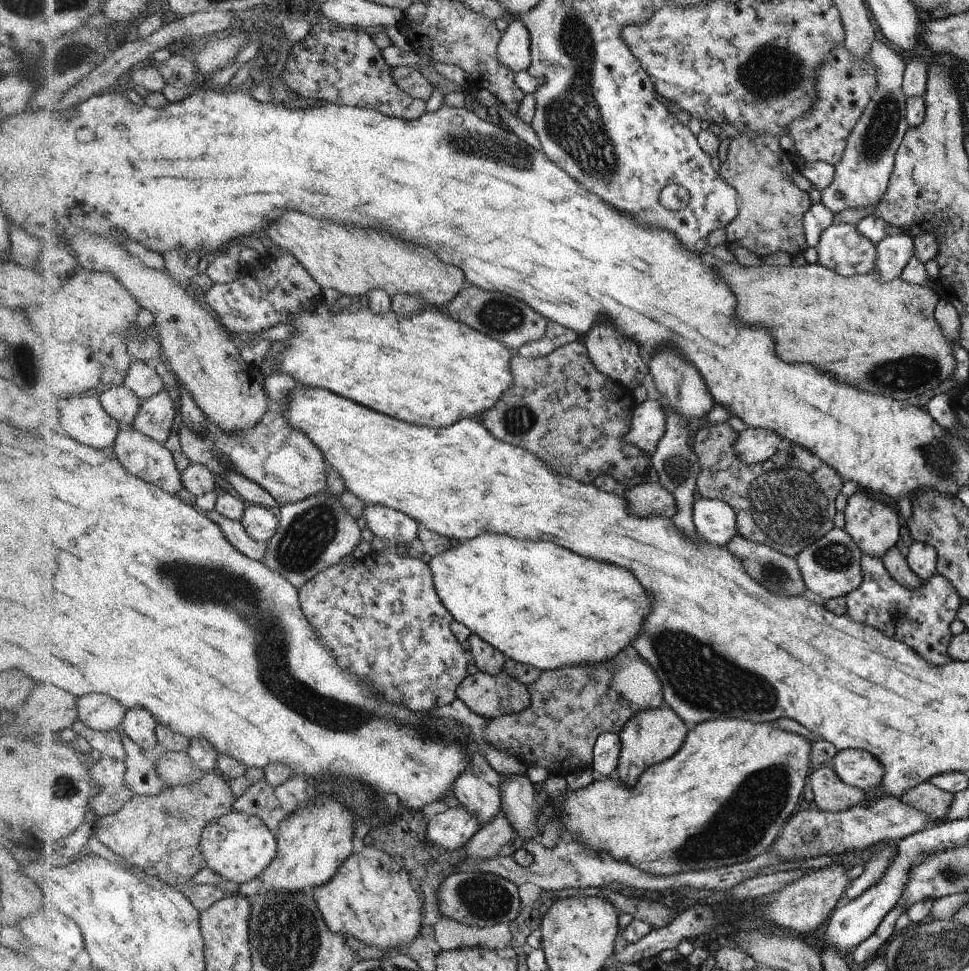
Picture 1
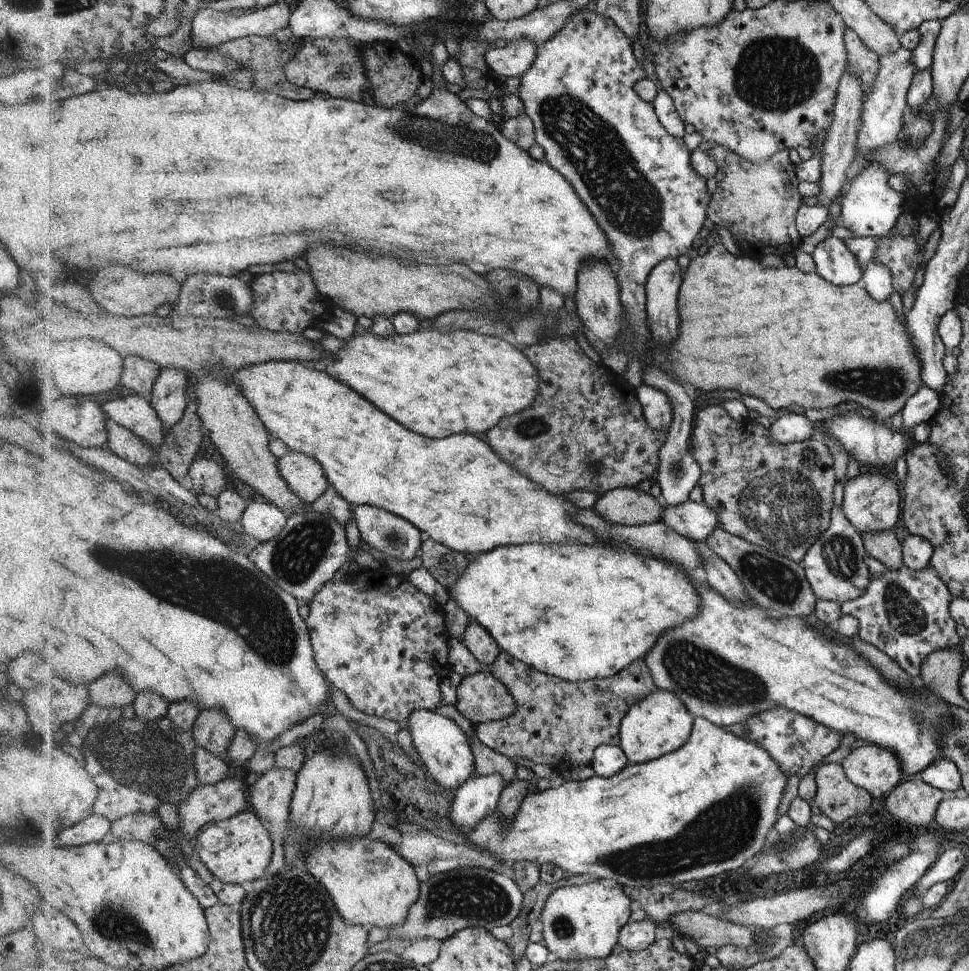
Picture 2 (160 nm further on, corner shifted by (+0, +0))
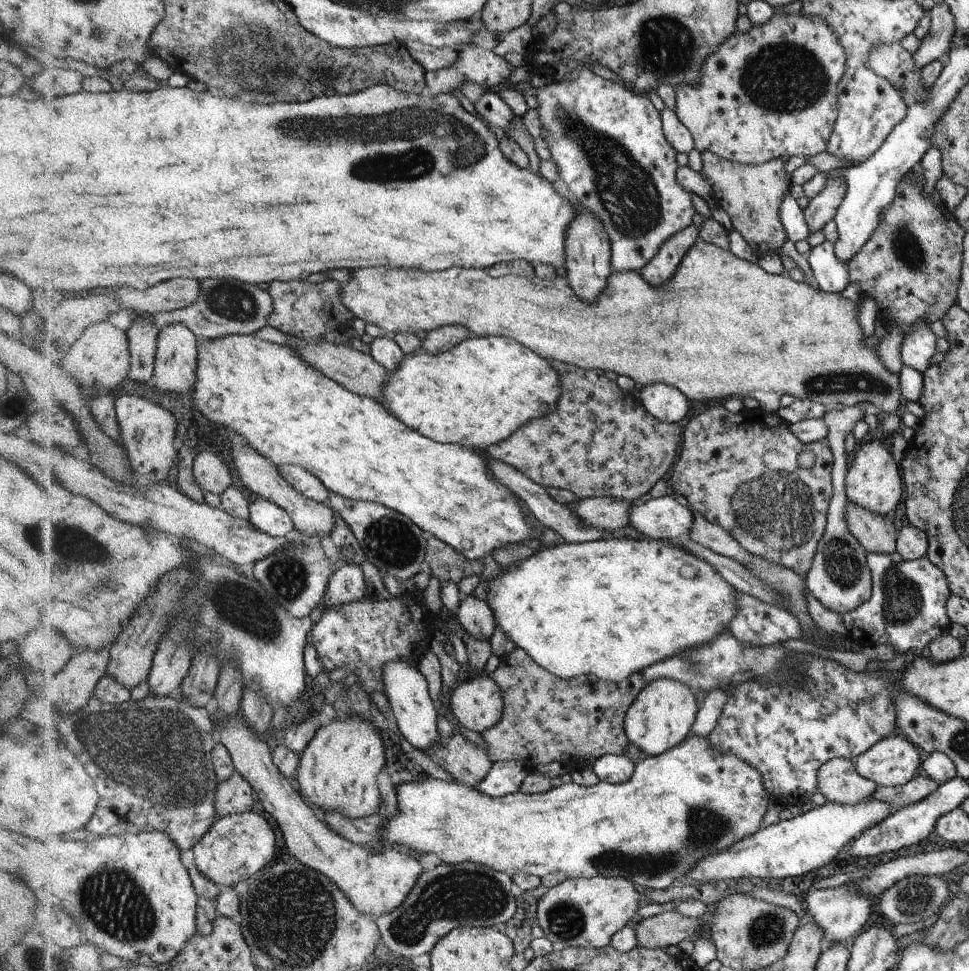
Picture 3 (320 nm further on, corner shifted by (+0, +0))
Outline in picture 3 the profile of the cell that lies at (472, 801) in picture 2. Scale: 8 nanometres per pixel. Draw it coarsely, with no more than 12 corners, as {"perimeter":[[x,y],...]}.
{"perimeter":[[519,760],[493,761],[474,788],[500,798],[520,791],[528,773]]}

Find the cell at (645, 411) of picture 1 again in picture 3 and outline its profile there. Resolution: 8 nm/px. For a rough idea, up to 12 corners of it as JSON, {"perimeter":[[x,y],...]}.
{"perimeter":[[654,383],[640,389],[646,410],[664,422],[688,414],[678,387]]}

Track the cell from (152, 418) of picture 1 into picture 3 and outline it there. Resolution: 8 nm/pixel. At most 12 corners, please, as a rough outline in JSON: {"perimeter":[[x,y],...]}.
{"perimeter":[[184,323],[159,336],[154,386],[189,396],[199,336]]}

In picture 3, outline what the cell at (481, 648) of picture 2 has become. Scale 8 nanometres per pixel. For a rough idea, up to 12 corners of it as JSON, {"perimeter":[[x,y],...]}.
{"perimeter":[[479,593],[464,595],[456,610],[471,636],[490,641],[497,626]]}

